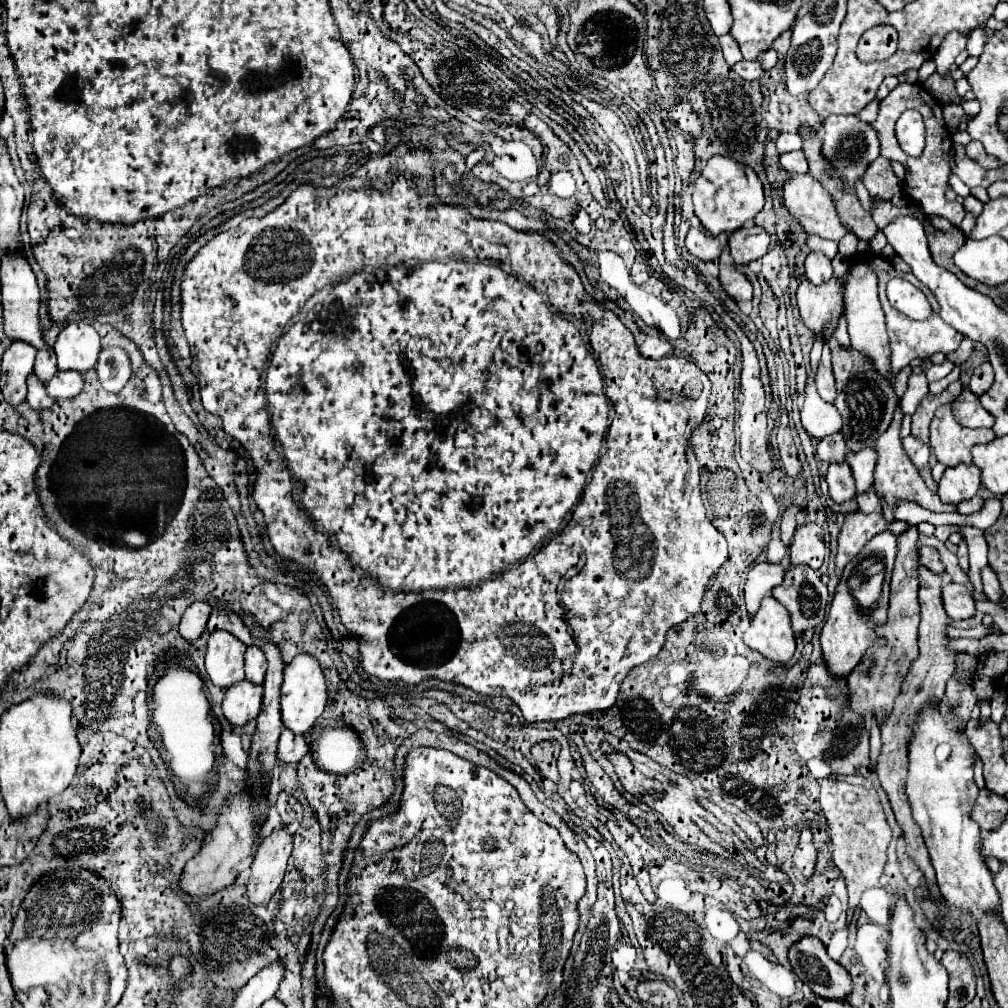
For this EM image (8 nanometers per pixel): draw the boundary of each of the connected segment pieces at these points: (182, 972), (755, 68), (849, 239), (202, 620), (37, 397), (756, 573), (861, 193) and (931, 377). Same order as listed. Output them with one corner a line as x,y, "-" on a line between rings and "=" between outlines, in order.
173,957
169,969
171,969
171,975
173,975
175,979
187,977
187,973
189,973
189,961
187,961
185,957
=
745,59
739,61
739,63
735,63
733,71
739,77
743,77
745,81
753,81
753,79
757,79
763,73
763,69
761,69
761,65
757,61
745,61
=
847,233
841,241
839,241
839,253
843,255
843,257
853,257
855,253
857,253
857,235
853,235
853,233
=
197,601
197,603
189,605
187,611
181,617
181,623
179,623
181,637
185,641
189,641
189,643
197,641
201,637
201,633
205,631
209,613
211,613
211,607
207,603
203,603
203,601
=
31,373
29,377
27,377
27,387
29,387
29,393
27,393
27,403
29,403
29,407
31,409
35,409
35,411
43,411
43,409
49,409
55,401
47,395
47,391
45,391
45,385
=
757,563
749,573
745,581
745,605
751,615
757,613
759,603
763,597
771,595
771,589
777,587
783,581
783,567
771,565
771,563
=
857,181
857,185
855,185
856,194
860,200
860,203
865,211
870,212
873,202
871,200
871,196
862,181
=
947,361
947,363
943,363
943,365
933,365
925,375
927,375
927,381
929,383
933,383
933,381
937,381
937,379
943,379
947,373
951,373
951,369
953,369
955,365
951,363
951,361

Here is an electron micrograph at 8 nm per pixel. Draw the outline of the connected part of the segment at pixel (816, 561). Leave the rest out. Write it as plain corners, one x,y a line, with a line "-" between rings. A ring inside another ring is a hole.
805,523
795,529
795,535
789,545
791,563
805,563
813,569
819,569
825,559
825,551
825,529
821,525

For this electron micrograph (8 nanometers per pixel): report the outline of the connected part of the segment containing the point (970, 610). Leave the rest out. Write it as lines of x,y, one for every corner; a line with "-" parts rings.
955,583
945,585
941,599
949,619
957,621
957,619
969,619
975,615
975,601
963,585
955,585

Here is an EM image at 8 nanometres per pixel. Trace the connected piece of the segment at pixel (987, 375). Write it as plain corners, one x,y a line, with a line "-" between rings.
983,363
983,365
979,365
979,367
975,369
975,373
973,373
971,381
969,381
969,389
971,389
977,397
981,397
991,385
993,385
993,369
991,369
989,363

